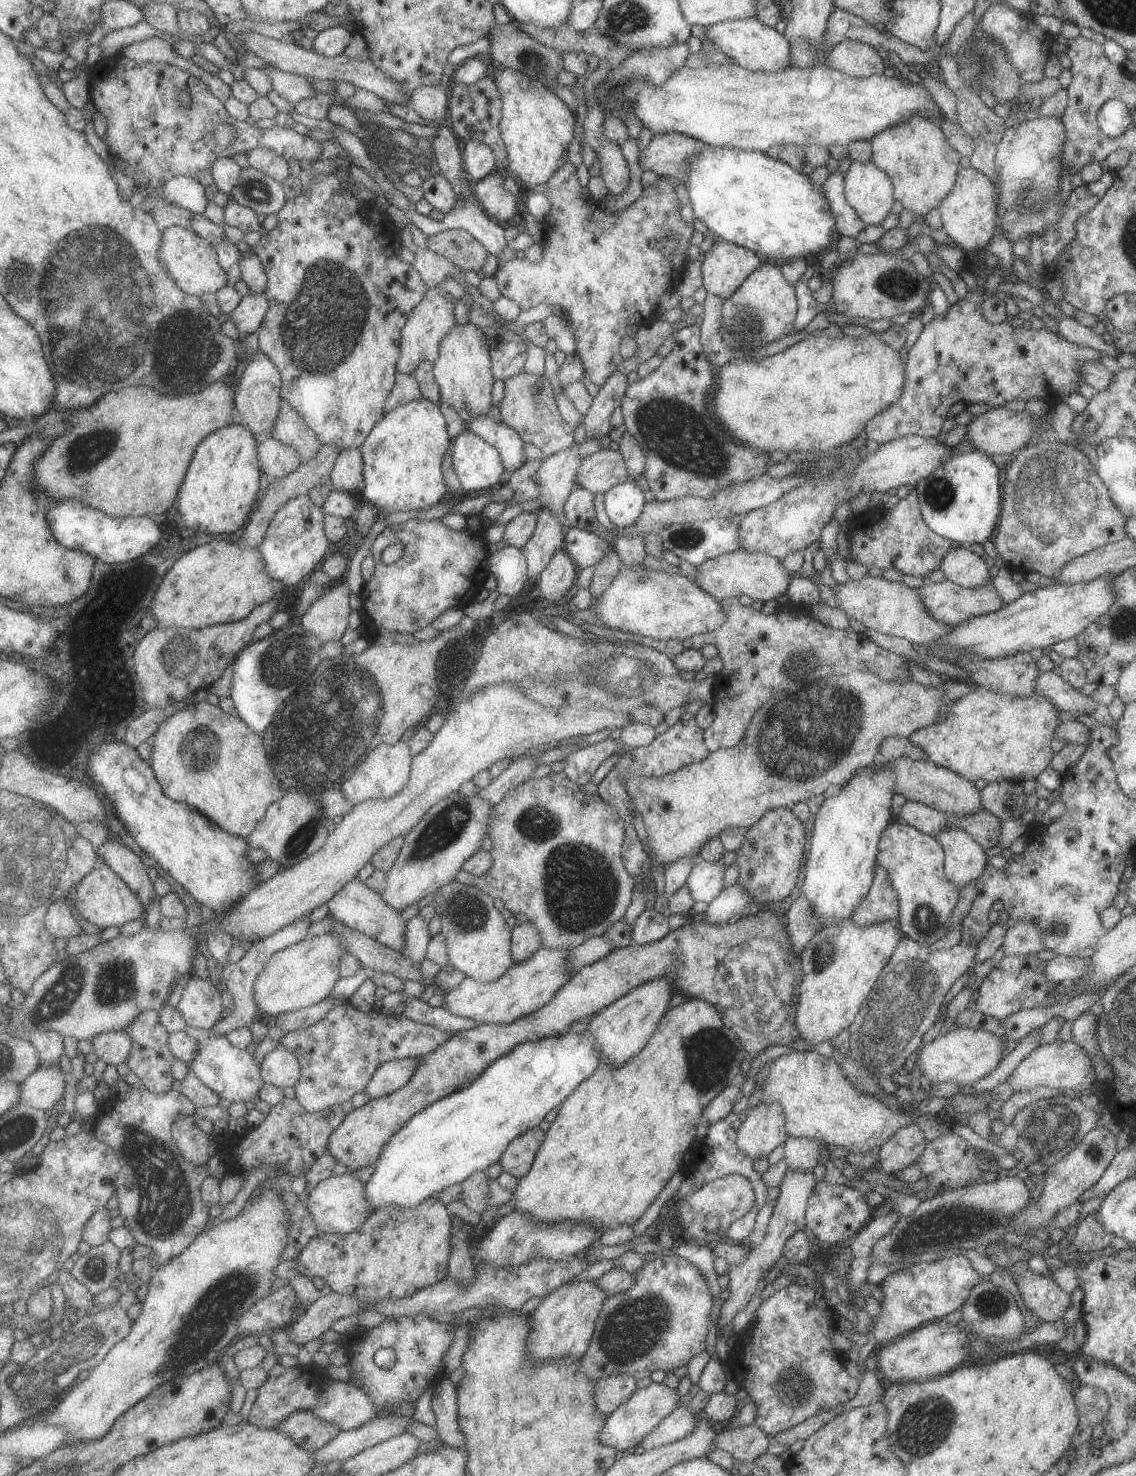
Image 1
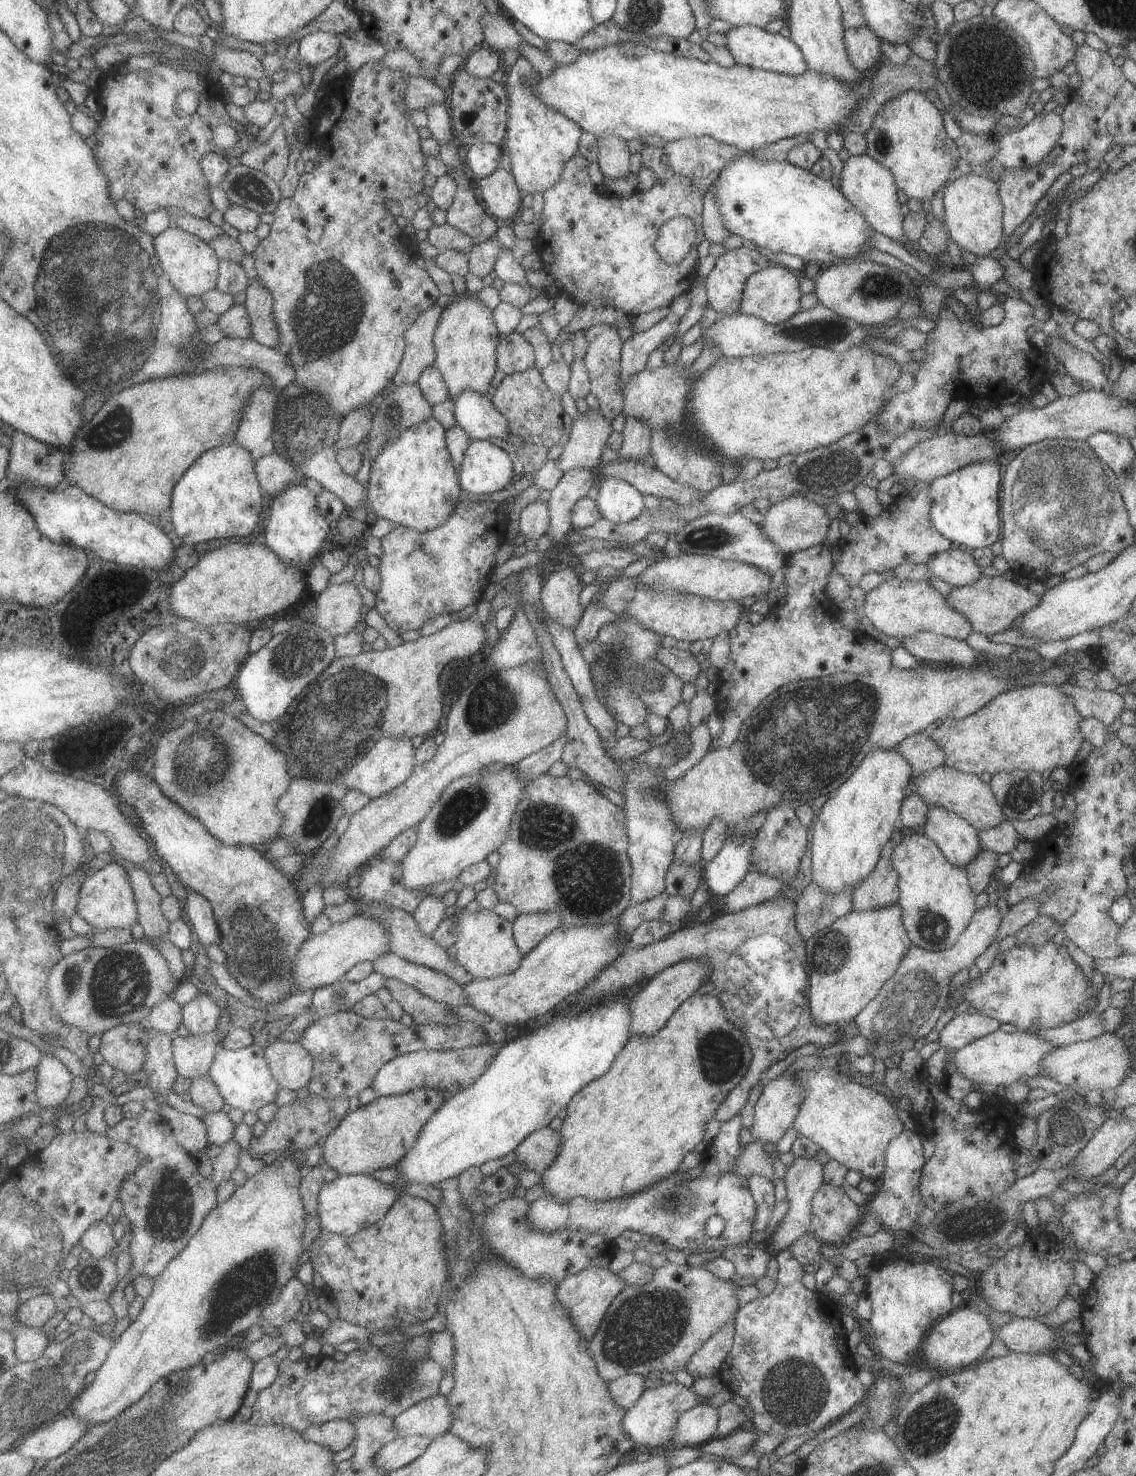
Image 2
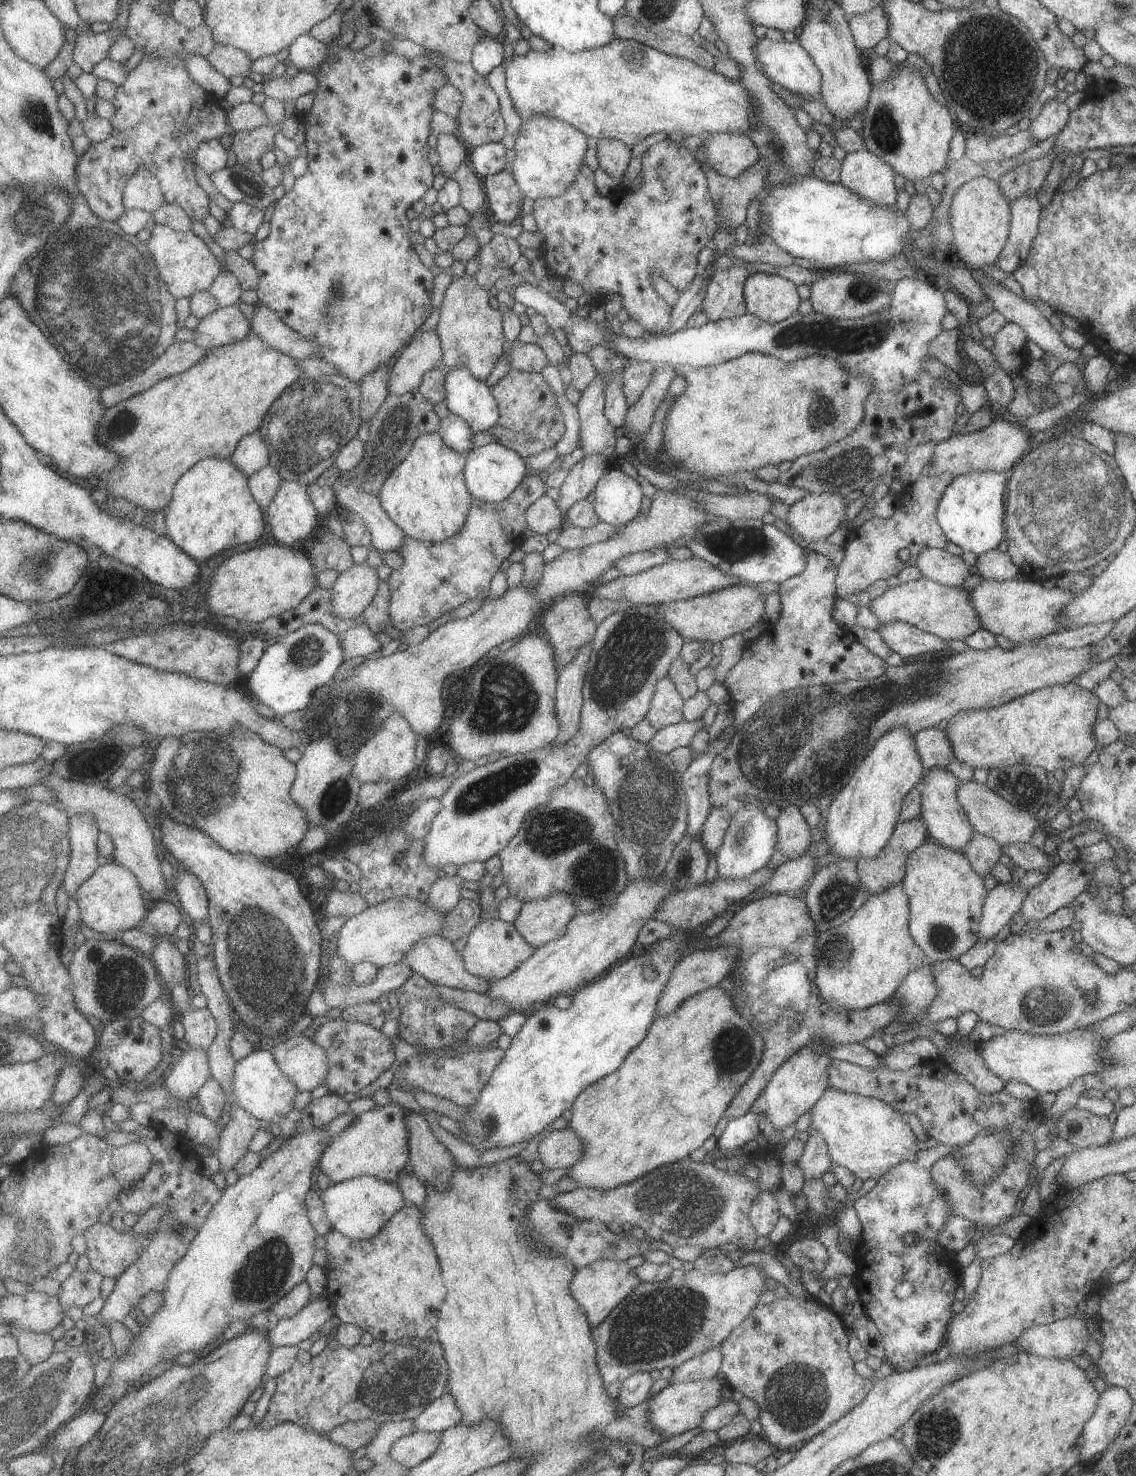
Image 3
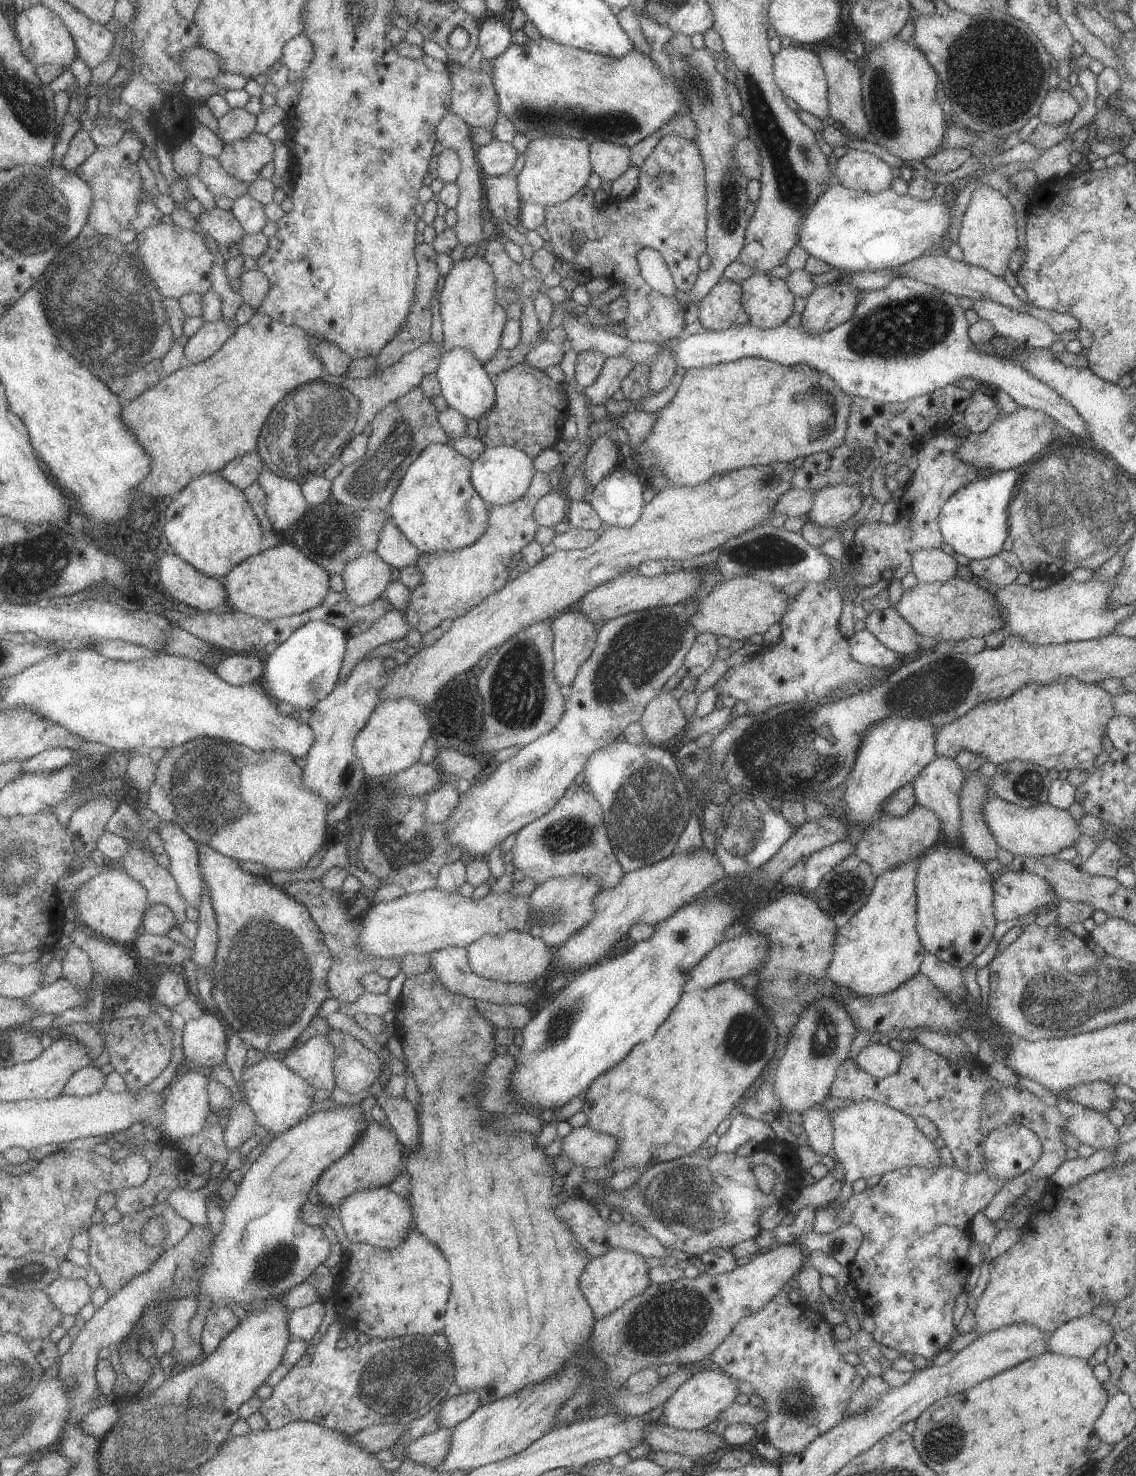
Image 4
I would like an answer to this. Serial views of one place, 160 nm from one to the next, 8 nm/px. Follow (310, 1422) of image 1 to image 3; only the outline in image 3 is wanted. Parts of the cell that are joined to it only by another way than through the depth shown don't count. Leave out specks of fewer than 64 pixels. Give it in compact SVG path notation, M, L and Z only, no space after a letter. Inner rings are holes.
M372 1419L365 1421L356 1421L353 1423L344 1423L332 1429L326 1436L332 1439L332 1442L345 1446L352 1453L362 1446L366 1446L379 1431L380 1424Z

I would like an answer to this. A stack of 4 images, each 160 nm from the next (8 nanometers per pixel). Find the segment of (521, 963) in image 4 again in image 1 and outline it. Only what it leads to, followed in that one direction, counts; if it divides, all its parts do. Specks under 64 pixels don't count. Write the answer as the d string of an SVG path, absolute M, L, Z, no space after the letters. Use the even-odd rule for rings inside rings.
M456 880L442 886L433 894L431 902L435 906L435 912L442 917L441 931L447 945L449 962L454 968L461 970L467 977L474 980L491 983L506 974L513 966L515 960L511 953L511 930L505 916L494 905L494 899L484 891L481 886L469 887Z

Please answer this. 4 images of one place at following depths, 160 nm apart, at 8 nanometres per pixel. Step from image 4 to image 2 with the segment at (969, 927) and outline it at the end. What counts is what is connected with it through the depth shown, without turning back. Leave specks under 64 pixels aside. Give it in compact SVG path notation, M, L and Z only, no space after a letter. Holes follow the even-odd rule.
M922 831L907 832L891 859L899 878L902 922L910 940L927 951L950 950L977 911L977 894L970 886L967 870L952 864Z

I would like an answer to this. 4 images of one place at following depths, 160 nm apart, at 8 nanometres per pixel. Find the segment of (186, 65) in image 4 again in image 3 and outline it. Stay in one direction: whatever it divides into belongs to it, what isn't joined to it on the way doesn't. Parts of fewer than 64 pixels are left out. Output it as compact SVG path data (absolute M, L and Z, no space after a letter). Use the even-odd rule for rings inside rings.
M218 43L208 57L209 61L228 78L251 76L249 72L253 58L242 49Z

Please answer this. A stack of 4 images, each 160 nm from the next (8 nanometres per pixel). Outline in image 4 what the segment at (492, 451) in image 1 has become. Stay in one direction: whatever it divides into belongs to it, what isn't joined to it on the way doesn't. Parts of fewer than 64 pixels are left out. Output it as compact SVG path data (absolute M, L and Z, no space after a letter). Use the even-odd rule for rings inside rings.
M511 446L486 448L473 462L471 481L477 493L490 505L505 505L520 500L531 485L535 468L533 458Z

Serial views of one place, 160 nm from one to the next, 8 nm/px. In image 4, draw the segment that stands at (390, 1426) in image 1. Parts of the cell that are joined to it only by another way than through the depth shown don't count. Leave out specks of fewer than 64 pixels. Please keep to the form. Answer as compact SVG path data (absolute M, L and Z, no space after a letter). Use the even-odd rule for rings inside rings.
M464 1391L450 1397L443 1404L441 1423L444 1427L453 1429L464 1422L481 1405L480 1395L476 1391Z

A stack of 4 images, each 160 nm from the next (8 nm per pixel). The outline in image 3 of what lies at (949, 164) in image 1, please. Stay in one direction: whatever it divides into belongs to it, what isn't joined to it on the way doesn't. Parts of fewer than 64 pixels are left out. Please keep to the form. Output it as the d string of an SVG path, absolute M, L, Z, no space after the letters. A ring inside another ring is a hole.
M914 65L898 67L891 77L875 84L863 112L863 142L906 181L928 183L936 172L944 172L950 140L960 127L952 112L938 103L928 90L921 70Z

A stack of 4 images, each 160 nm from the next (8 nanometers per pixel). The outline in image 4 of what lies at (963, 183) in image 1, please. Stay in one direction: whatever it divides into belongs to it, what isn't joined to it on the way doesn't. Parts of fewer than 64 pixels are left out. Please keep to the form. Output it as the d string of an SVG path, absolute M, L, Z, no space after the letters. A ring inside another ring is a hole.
M978 184L964 213L957 244L962 248L964 262L1002 277L1009 268L1011 254L1019 248L1016 214L1007 195L988 184Z

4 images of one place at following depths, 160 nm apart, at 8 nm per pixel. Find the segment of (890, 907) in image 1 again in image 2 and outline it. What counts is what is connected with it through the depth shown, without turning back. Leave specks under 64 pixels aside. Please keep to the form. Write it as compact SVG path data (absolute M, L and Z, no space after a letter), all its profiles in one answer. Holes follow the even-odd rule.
M896 829L884 845L874 870L853 890L853 910L865 911L890 906L899 902L899 878L892 864L892 853L908 831Z

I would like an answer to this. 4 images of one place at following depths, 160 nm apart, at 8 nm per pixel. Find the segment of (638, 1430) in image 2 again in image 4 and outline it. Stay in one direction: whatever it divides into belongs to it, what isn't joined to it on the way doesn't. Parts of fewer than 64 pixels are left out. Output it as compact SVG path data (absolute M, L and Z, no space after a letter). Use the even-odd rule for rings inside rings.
M706 1368L694 1373L662 1405L666 1422L675 1429L686 1429L689 1431L706 1429L710 1422L719 1420L722 1411L738 1398L739 1382L739 1379L735 1379L724 1371Z

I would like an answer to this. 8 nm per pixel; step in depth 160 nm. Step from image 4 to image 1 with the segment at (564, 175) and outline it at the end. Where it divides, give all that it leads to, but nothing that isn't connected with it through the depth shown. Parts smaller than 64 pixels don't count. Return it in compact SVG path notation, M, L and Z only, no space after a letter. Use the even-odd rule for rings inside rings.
M493 64L492 78L503 104L499 127L507 150L507 173L518 179L525 192L531 191L537 184L544 186L556 170L568 161L568 146L576 135L575 115L556 92L520 71L508 67L500 72L498 66Z

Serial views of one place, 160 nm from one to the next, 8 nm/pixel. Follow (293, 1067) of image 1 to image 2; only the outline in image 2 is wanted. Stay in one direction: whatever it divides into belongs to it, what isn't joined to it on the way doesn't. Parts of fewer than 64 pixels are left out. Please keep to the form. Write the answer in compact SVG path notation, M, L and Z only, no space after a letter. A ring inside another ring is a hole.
M280 1039L267 1048L267 1057L280 1084L300 1090L313 1078L313 1055L300 1043Z

